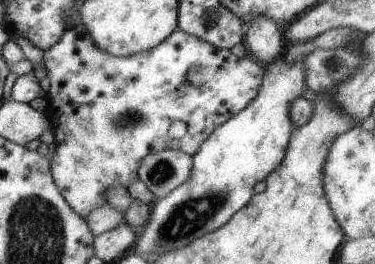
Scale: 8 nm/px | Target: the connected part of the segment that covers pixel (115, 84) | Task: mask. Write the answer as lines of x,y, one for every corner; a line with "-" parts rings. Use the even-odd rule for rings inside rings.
76,24
64,30
58,41
44,52
43,62
49,77
47,105
43,113
56,143
49,159
51,176
60,195
83,220
93,209
106,203
108,188
127,187
137,180
137,169
144,156
168,148
194,155
213,129
238,113
256,95
262,76
262,67
251,55
238,58
230,50
215,48
178,29
172,30
150,49
132,55
113,56
98,49
87,29
-
192,65
204,69
206,81
202,85
192,87
186,83
184,77
-
176,121
184,123
186,128
178,139
168,133

